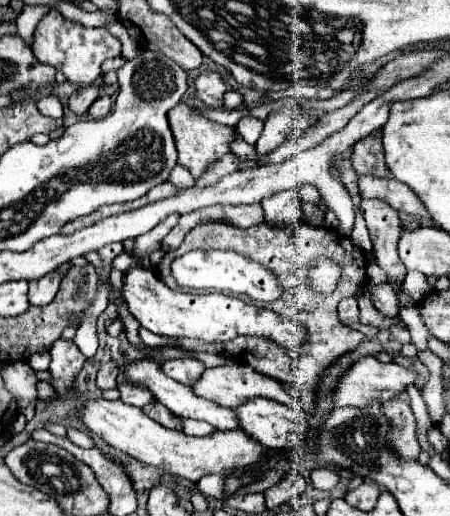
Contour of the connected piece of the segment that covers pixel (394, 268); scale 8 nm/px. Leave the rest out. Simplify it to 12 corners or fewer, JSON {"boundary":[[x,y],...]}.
{"boundary":[[362,200],[374,254],[398,286],[406,266],[398,258],[402,222],[382,200]]}

